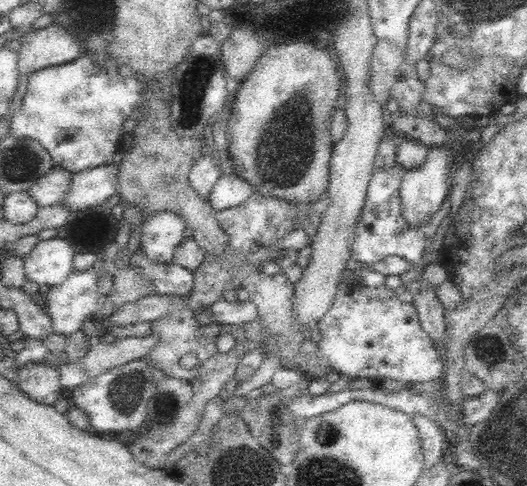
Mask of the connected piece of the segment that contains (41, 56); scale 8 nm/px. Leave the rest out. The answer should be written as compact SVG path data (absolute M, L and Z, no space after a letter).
M52 24L48 28L28 32L22 38L22 48L18 52L18 76L28 78L32 72L70 64L82 56L84 48L80 46L80 40L72 38L64 28Z

